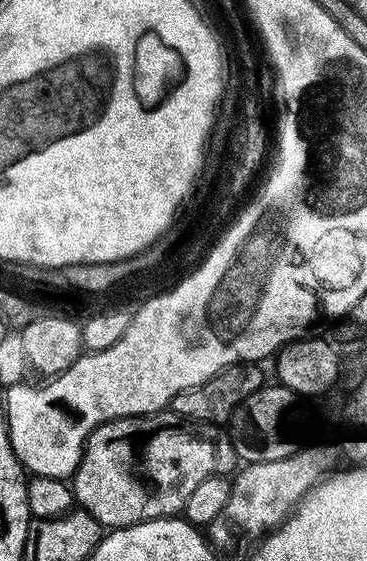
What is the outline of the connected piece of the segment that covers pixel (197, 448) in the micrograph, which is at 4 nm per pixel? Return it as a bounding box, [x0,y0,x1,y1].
[72,410,239,530]

